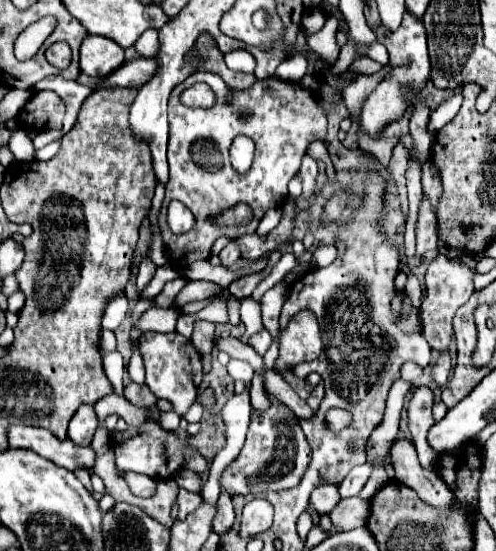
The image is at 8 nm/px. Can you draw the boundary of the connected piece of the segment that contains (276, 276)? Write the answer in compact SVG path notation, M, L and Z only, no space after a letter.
M292 253L282 255L280 261L274 266L274 269L272 269L272 273L270 273L270 275L255 289L255 292L252 295L253 298L259 302L265 292L272 288L276 283L281 282L285 275L296 265L298 265L298 262L296 262Z

